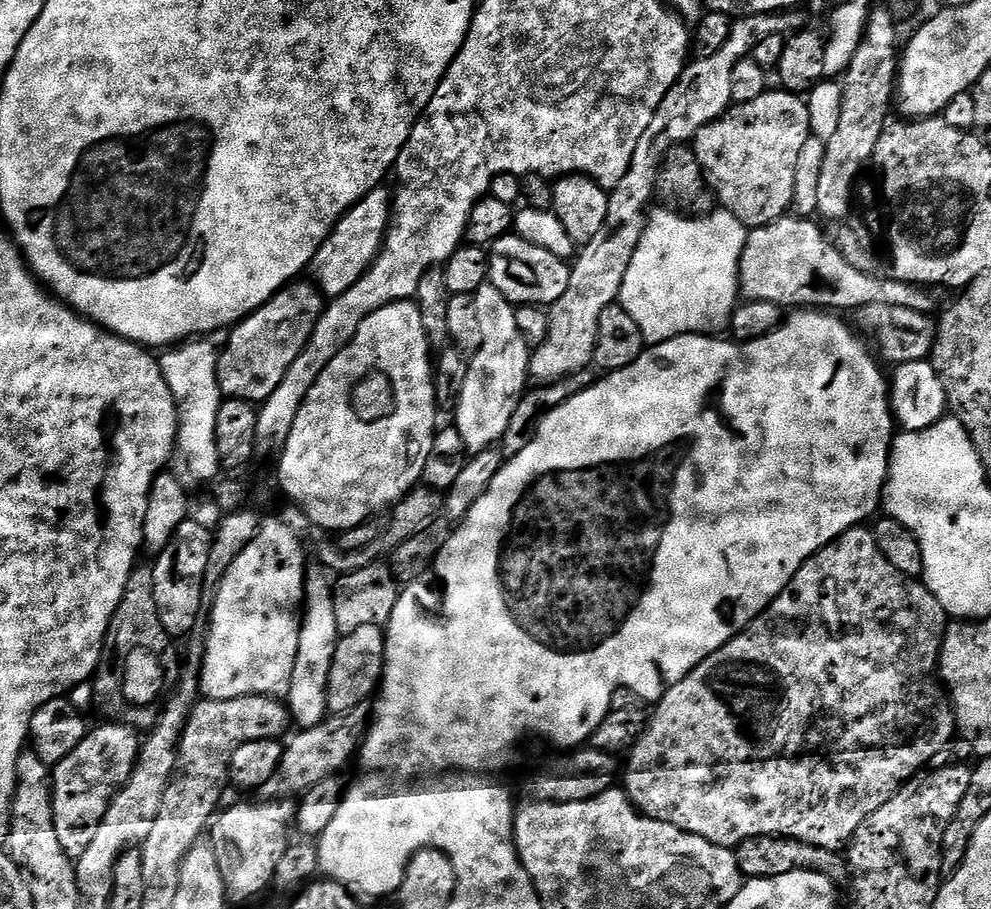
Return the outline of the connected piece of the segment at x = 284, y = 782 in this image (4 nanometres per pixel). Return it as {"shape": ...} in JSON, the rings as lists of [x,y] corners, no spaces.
{"shape":[[[359,704],[354,706],[354,710],[328,714],[313,728],[299,729],[296,732],[297,736],[289,735],[284,744],[282,762],[278,762],[278,770],[274,770],[270,782],[259,788],[259,795],[266,800],[299,798],[314,786],[318,786],[322,778],[343,773],[343,768],[351,760],[353,763],[354,757],[359,753],[369,723],[369,705]]]}

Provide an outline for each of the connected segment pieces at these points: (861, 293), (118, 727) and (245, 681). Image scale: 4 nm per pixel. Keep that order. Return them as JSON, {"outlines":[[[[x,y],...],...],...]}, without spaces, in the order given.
{"outlines":[[[[789,214],[749,231],[740,259],[740,296],[745,301],[774,302],[782,310],[839,310],[841,313],[855,313],[875,304],[906,306],[906,310],[929,314],[941,307],[931,287],[891,278],[880,280],[879,275],[862,274],[862,270],[850,266],[829,233],[827,236],[816,222],[799,214]]],[[[103,722],[91,729],[88,735],[78,742],[78,746],[62,762],[58,762],[51,769],[52,774],[52,809],[54,810],[54,830],[58,833],[58,843],[62,845],[62,850],[70,857],[77,857],[86,851],[86,846],[90,846],[93,828],[97,828],[110,802],[116,793],[123,788],[128,781],[134,766],[136,756],[140,753],[142,743],[137,729],[119,722]]],[[[265,519],[246,550],[242,550],[242,554],[234,558],[230,570],[226,570],[211,601],[212,617],[206,627],[204,663],[200,666],[201,697],[210,700],[229,700],[243,696],[287,697],[298,653],[298,609],[304,598],[306,563],[300,544],[301,537],[294,535],[280,519]]]]}

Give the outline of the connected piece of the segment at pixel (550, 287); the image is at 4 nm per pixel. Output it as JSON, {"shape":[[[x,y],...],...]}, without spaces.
{"shape":[[[518,235],[503,236],[490,245],[488,279],[513,306],[551,306],[566,294],[571,273],[571,267],[550,250],[542,250],[542,246],[534,246],[534,242],[526,242]]]}

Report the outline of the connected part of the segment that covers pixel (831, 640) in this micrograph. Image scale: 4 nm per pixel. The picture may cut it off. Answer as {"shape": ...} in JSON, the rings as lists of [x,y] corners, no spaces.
{"shape":[[[871,527],[846,530],[833,544],[827,544],[809,558],[782,594],[775,596],[748,627],[740,629],[726,646],[706,657],[693,672],[682,678],[682,682],[665,688],[664,697],[655,701],[648,728],[627,753],[628,769],[622,772],[623,791],[628,793],[628,799],[641,816],[661,820],[723,848],[735,849],[736,845],[759,836],[785,836],[822,846],[831,852],[847,849],[858,826],[862,826],[878,806],[886,806],[913,776],[927,769],[934,754],[948,747],[957,735],[952,701],[938,675],[940,647],[944,645],[944,631],[949,623],[950,617],[942,602],[934,598],[923,582],[894,570],[894,566],[886,562],[886,554],[878,550],[876,534]]]}

